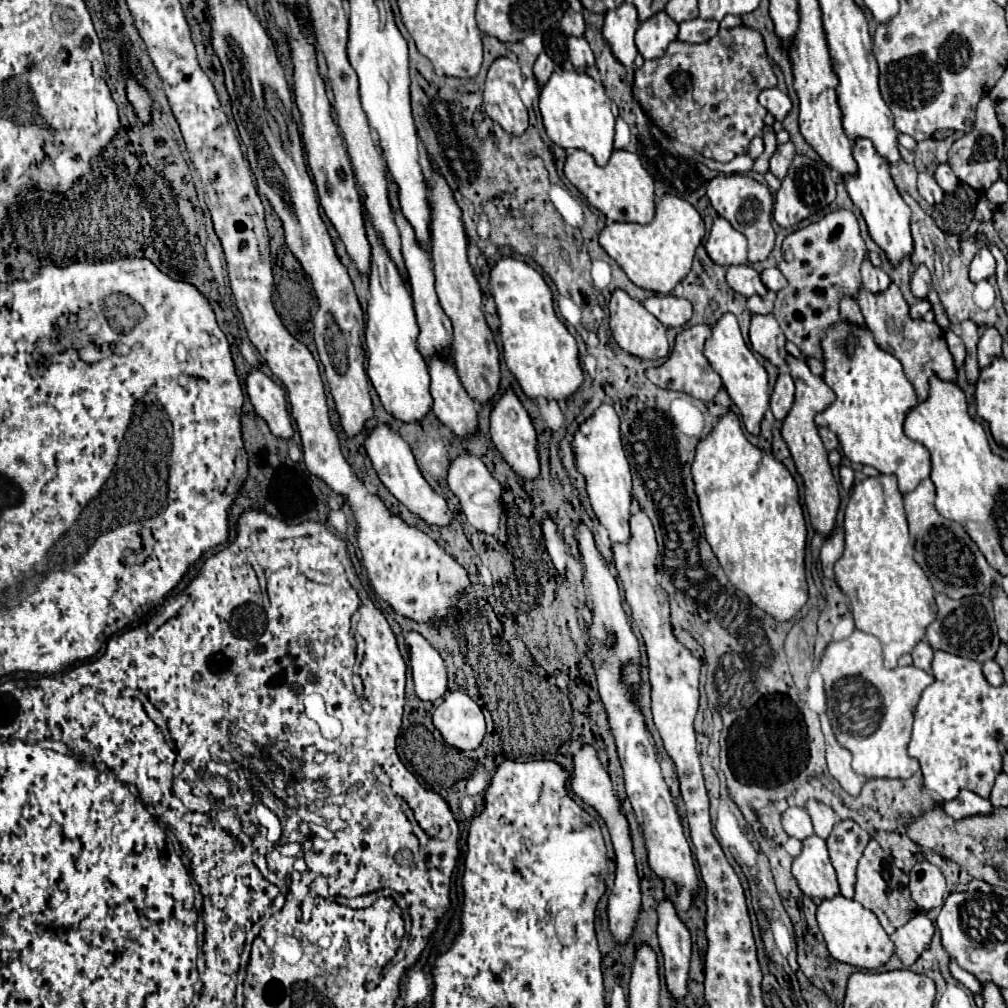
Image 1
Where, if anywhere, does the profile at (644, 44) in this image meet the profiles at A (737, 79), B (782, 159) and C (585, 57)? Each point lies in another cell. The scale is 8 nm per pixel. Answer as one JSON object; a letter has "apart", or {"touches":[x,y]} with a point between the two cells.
{"A":{"touches":[664,53]},"B":"apart","C":"apart"}

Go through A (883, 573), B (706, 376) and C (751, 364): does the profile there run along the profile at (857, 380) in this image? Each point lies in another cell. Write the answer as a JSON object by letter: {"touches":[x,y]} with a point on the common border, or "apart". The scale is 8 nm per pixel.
{"A":{"touches":[896,481]},"B":"apart","C":"apart"}

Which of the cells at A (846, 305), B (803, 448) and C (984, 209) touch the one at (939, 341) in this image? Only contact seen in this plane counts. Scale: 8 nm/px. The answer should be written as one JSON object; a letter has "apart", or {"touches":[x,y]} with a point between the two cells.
{"A":{"touches":[859,309]},"B":"apart","C":"apart"}

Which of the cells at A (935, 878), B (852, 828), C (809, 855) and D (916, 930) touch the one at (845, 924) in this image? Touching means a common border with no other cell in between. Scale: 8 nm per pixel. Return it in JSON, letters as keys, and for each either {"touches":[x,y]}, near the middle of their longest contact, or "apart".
{"A":"apart","B":{"touches":[846,897]},"C":{"touches":[829,898]},"D":{"touches":[893,944]}}

